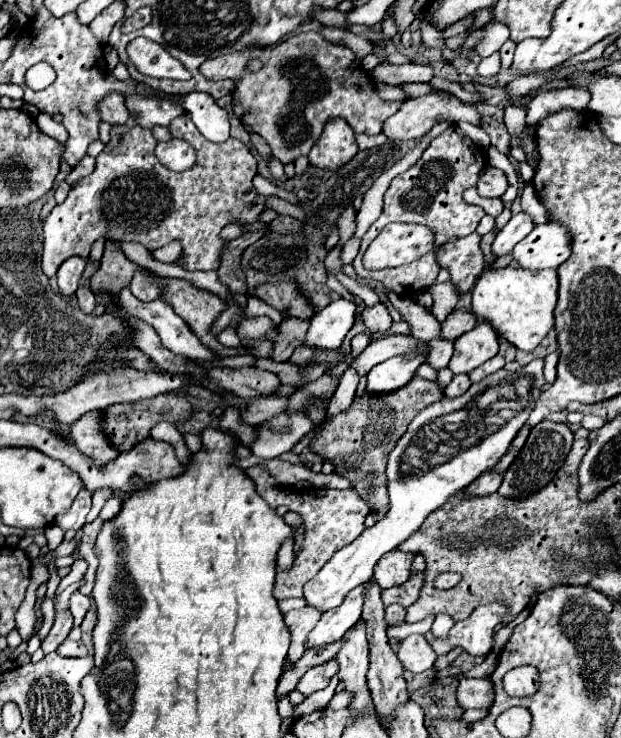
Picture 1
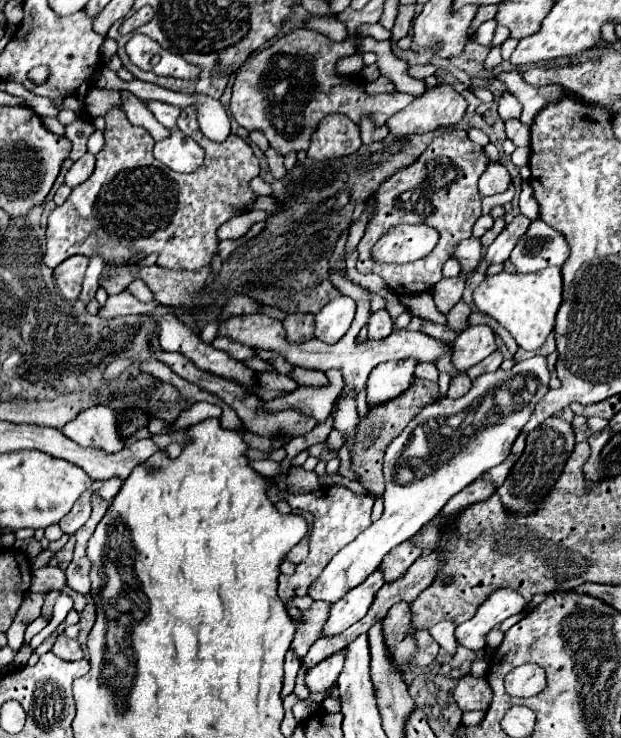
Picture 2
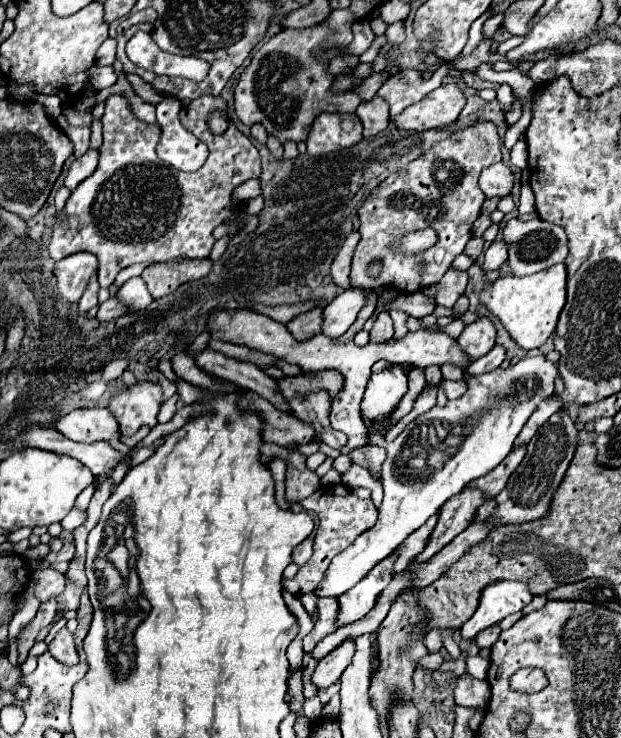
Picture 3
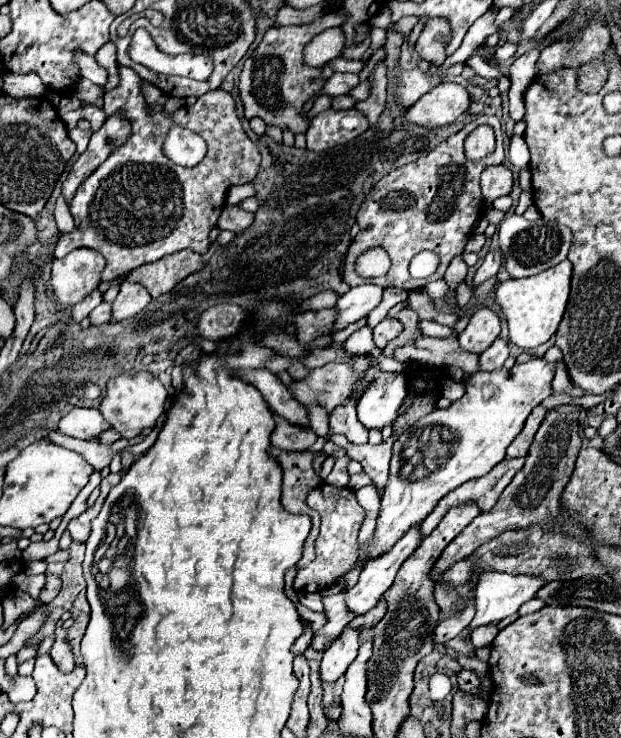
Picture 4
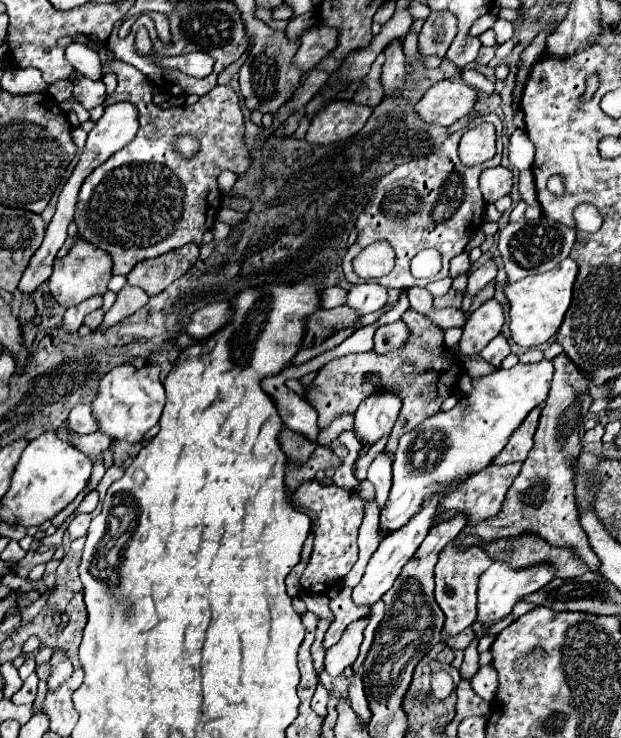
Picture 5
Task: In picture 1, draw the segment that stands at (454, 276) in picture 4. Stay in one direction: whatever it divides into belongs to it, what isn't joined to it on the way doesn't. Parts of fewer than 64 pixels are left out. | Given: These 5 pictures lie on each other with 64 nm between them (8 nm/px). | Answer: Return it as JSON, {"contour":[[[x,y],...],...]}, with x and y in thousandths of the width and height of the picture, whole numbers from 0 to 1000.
{"contour":[[[715,382],[715,385],[699,385],[696,388],[696,401],[699,401],[699,412],[696,412],[696,425],[715,436],[718,428],[731,420],[731,415],[738,412],[738,388],[731,382]]]}

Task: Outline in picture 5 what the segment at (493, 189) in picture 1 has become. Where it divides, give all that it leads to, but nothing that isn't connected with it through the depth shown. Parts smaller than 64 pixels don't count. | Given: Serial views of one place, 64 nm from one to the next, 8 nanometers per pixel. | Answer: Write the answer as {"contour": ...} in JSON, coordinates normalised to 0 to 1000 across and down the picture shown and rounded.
{"contour":[[[812,225],[783,228],[773,236],[773,260],[783,274],[795,276],[802,268],[818,266],[824,257],[824,233]]]}

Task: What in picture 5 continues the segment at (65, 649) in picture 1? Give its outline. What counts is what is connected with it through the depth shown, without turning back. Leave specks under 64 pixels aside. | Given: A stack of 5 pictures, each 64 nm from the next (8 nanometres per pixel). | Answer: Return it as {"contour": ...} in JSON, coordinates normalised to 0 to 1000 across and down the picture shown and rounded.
{"contour":[[[90,881],[90,883],[84,886],[84,894],[81,894],[77,932],[81,932],[81,935],[90,935],[113,913],[116,913],[116,900],[113,900],[113,894],[106,892],[103,883]]]}

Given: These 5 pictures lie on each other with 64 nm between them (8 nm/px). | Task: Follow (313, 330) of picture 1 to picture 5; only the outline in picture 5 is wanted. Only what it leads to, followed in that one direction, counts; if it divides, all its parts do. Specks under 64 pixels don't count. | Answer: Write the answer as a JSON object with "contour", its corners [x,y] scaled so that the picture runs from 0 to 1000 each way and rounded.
{"contour":[[[605,382],[567,388],[560,396],[560,415],[567,415],[580,428],[612,420],[625,409],[625,393]]]}

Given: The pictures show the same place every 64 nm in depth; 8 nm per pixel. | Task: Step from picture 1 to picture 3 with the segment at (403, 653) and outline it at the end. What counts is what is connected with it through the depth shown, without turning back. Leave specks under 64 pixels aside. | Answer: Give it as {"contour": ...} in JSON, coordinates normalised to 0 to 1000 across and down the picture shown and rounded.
{"contour":[[[699,851],[683,862],[683,873],[689,883],[702,883],[712,878],[712,851]]]}

